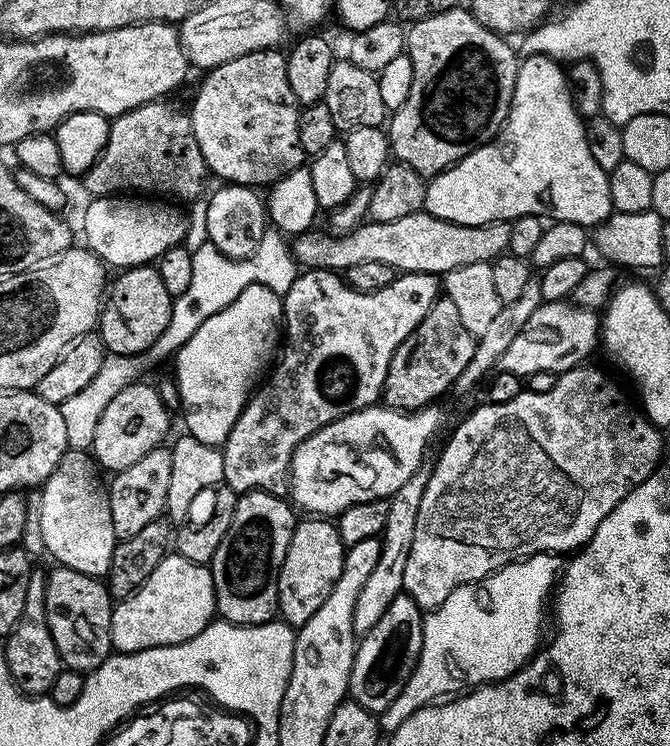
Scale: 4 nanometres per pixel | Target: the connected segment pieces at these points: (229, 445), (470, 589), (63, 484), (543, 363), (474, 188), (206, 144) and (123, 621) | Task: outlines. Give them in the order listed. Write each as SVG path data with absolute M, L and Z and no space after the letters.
M310 268L299 273L282 299L289 352L280 368L280 388L257 391L240 411L238 422L234 422L227 442L222 446L227 483L240 494L271 489L271 484L278 483L283 476L285 479L293 450L310 434L338 418L373 407L379 401L376 399L385 391L384 383L394 350L416 331L436 303L438 280L431 272L405 272L378 292L358 292L333 269Z
M552 554L530 556L517 563L507 564L485 580L474 584L459 584L448 595L446 602L442 602L431 613L432 620L430 616L430 622L425 623L420 660L404 687L403 699L423 701L425 698L435 697L432 696L435 692L451 693L451 688L459 680L469 680L469 685L479 686L485 682L505 680L507 676L519 672L532 659L541 643L540 628L536 623L540 620L540 603L547 598L548 591L550 596L558 580L556 560L557 557Z
M69 448L62 461L41 485L40 506L38 508L38 530L40 538L49 554L59 565L78 570L87 576L105 577L110 571L114 549L118 543L118 533L112 522L112 500L106 496L96 476L97 465L88 450Z
M541 302L538 306L538 310L534 310L534 314L530 314L530 322L528 323L528 327L520 331L520 336L518 338L514 338L514 342L510 346L510 350L506 350L506 354L503 358L501 358L499 362L499 367L503 369L503 371L513 372L513 374L521 378L527 378L529 376L532 376L536 372L551 372L553 374L559 374L562 372L570 371L570 369L576 367L577 365L583 365L585 361L588 360L587 356L595 350L596 344L598 348L598 341L601 339L601 336L602 320L601 317L597 315L595 311L593 311L593 309L578 308L568 302Z
M524 56L519 61L516 70L514 98L512 99L512 105L508 111L508 120L504 123L504 127L500 129L500 133L498 133L495 140L490 140L473 147L469 151L472 152L469 156L468 153L461 155L460 159L455 161L451 168L437 172L435 176L431 177L427 181L428 193L426 194L424 207L432 216L437 216L443 220L453 220L455 224L465 224L466 226L489 224L495 220L513 222L519 219L520 216L539 216L541 218L549 216L547 219L552 222L565 220L566 222L574 222L575 224L583 224L585 226L602 224L614 211L610 202L610 182L608 181L607 172L602 170L602 166L598 166L598 162L594 162L594 158L590 154L590 146L586 142L587 133L588 129L585 121L576 113L576 107L568 89L568 77L565 69L550 56Z
M265 50L263 52L242 54L242 58L234 58L222 66L211 69L205 76L208 77L201 82L200 89L197 90L196 97L192 100L190 115L192 117L194 138L198 138L198 150L202 150L202 158L206 162L208 171L213 177L215 175L221 176L224 179L221 181L227 182L228 184L243 184L245 186L260 186L256 184L265 184L265 186L271 186L277 180L282 179L286 174L290 174L305 163L306 157L302 146L298 142L298 118L300 117L301 105L296 103L294 90L290 90L290 78L286 78L286 56L283 51Z
M168 554L140 588L113 607L112 647L117 653L127 654L181 644L207 628L216 615L216 587L212 572L205 565L190 562L184 556Z

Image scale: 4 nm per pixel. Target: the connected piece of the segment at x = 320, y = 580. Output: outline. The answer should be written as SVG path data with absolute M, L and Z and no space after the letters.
M304 518L292 529L292 541L283 553L284 565L280 568L280 577L274 580L274 595L278 605L278 616L285 624L291 624L293 629L299 630L303 624L310 622L314 614L326 602L338 574L342 574L346 545L340 537L339 527L328 518Z

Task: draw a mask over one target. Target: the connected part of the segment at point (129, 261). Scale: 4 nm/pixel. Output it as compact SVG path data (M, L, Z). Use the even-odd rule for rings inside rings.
M119 195L97 196L89 199L88 209L84 212L83 243L105 265L116 267L116 270L127 270L151 265L159 261L166 250L183 245L184 235L188 232L188 220L176 207L168 202L140 204L133 212L128 212L120 220Z

